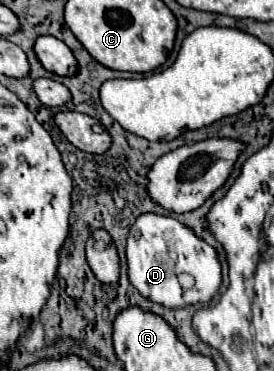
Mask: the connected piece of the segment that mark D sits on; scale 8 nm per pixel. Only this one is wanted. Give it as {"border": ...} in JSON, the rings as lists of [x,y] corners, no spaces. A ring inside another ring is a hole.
{"border":[[[142,213],[130,227],[126,257],[130,283],[144,297],[170,309],[194,303],[208,303],[222,285],[222,265],[216,249],[174,217],[158,213]],[[180,273],[190,273],[194,277],[196,283],[192,289],[184,289],[178,283]]]}

